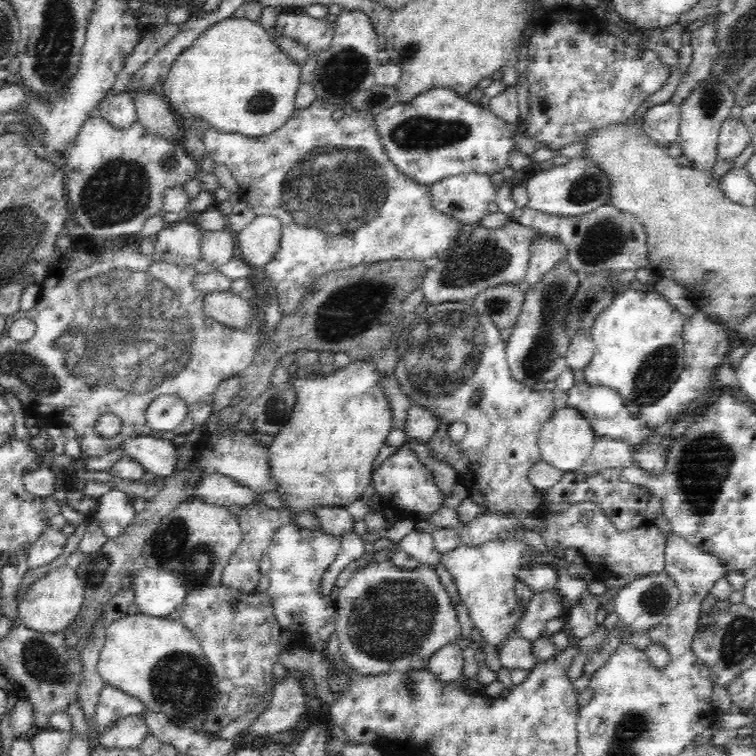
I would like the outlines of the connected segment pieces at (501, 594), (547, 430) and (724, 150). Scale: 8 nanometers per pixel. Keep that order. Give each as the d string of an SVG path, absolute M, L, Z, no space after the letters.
M487 542L481 545L460 543L456 548L441 553L439 562L452 576L459 596L469 610L476 634L494 644L512 632L521 609L515 603L512 571L521 562L528 561L528 548L524 542Z
M568 407L559 409L544 422L540 431L538 446L541 460L554 469L574 472L586 462L597 439L590 423L577 410Z
M726 115L719 126L717 138L719 157L734 158L749 144L751 138L752 135L740 117Z

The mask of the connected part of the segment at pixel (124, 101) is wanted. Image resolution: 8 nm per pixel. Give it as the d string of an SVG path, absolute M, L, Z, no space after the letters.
M114 88L108 89L97 102L96 114L120 126L127 125L136 118L130 95L126 90L118 92Z

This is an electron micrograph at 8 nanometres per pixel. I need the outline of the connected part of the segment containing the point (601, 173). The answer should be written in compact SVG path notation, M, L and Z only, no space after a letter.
M590 155L565 158L554 162L546 170L538 170L525 178L529 195L528 206L548 214L578 215L591 212L598 206L612 202L612 174L608 173L596 159Z

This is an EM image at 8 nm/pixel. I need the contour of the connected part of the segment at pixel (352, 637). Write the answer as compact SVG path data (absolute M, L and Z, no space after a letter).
M388 560L363 566L348 578L344 587L338 589L333 607L340 653L344 653L348 661L352 661L361 670L368 670L375 674L386 672L392 667L400 667L404 670L410 665L426 665L427 658L443 642L462 638L462 626L456 615L456 607L452 604L452 598L440 583L434 567L422 563L412 570L400 569Z

